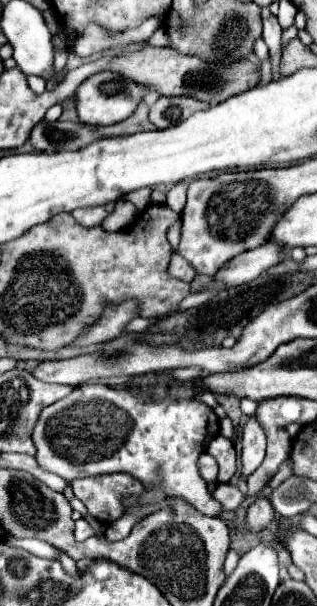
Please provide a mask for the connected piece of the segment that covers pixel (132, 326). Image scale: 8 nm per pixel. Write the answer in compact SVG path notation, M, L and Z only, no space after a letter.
M133 318L127 326L125 326L125 334L131 334L131 332L135 332L135 334L141 334L147 326L151 326L151 324L155 324L155 320L153 318Z

